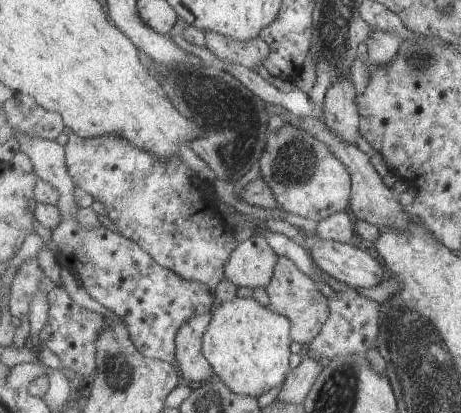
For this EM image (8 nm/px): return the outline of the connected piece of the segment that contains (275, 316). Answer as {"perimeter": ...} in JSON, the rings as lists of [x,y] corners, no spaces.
{"perimeter":[[[238,297],[218,303],[203,337],[203,352],[218,376],[234,393],[258,397],[286,381],[290,368],[291,321],[254,297]]]}

